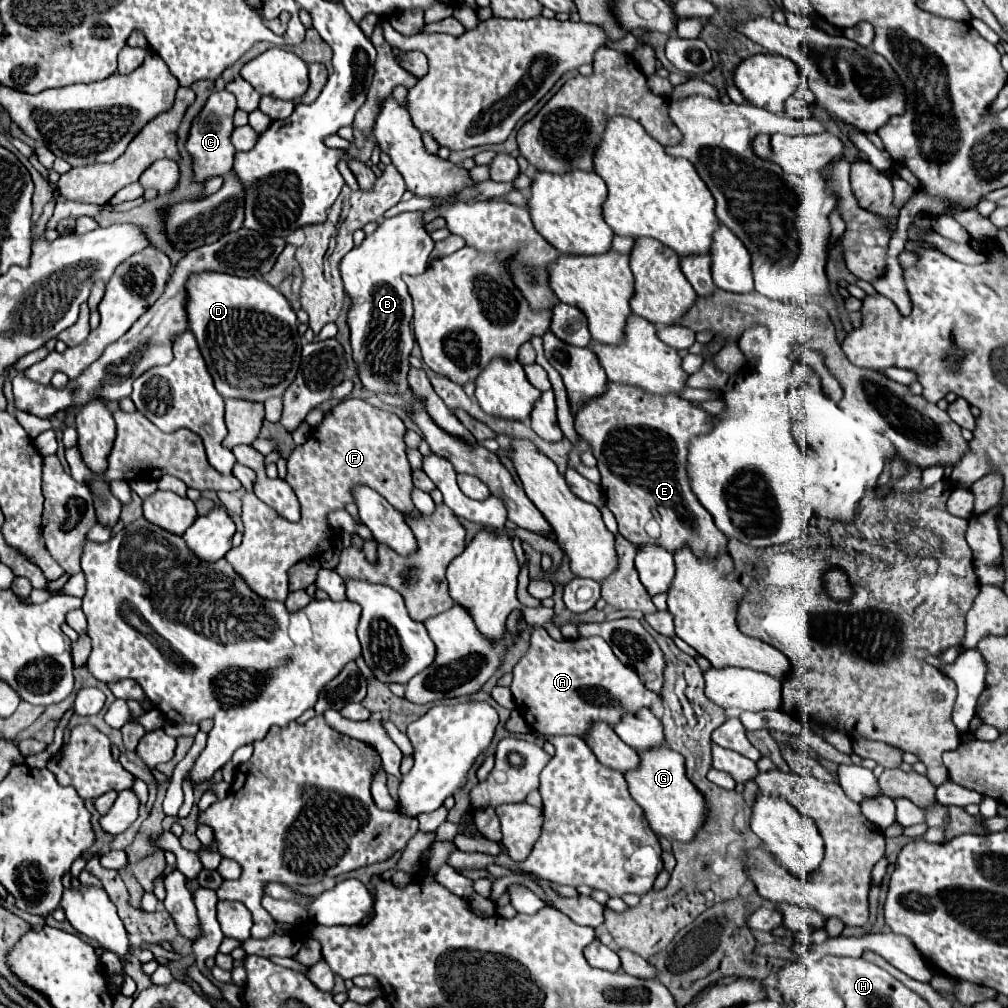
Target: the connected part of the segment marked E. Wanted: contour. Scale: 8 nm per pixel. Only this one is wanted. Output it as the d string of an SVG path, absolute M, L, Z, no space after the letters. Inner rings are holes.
M611 382L603 398L595 398L575 416L577 434L589 442L597 458L601 488L607 498L605 506L613 512L619 534L633 546L657 544L671 554L687 546L699 558L727 554L727 536L717 530L711 514L691 492L685 472L689 440L697 434L707 434L717 424L717 418L711 422L709 416L705 410L699 410L675 394L651 398L651 394L643 394L637 386ZM651 518L657 520L661 528L657 540L645 532Z

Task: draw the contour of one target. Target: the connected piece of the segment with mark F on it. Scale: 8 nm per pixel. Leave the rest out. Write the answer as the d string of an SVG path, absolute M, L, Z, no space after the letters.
M343 400L331 410L319 428L309 434L309 440L303 446L297 446L287 458L287 476L285 482L293 488L301 504L301 520L289 522L277 514L271 506L261 502L253 494L255 472L247 466L235 464L233 476L247 488L243 496L243 544L227 552L229 564L245 578L245 582L263 598L285 602L287 572L293 564L307 560L315 554L315 548L321 540L333 540L335 532L327 524L327 514L337 508L345 508L347 502L353 502L351 488L365 484L377 490L391 506L395 506L405 516L415 510L411 502L411 466L405 456L405 424L399 416L379 410L365 400Z

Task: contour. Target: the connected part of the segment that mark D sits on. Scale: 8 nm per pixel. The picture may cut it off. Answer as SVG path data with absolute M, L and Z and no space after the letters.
M199 272L187 280L187 324L195 334L199 350L207 362L215 388L223 398L245 398L265 402L271 396L281 396L293 382L301 362L301 338L297 332L295 312L285 296L271 284L253 276L239 278L223 272Z

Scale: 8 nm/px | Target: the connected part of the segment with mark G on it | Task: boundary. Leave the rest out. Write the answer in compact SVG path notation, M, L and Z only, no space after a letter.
M657 746L651 750L639 752L639 766L625 772L625 780L633 800L645 810L645 818L655 834L661 834L669 840L689 842L705 820L705 798L685 776L685 760L679 752L669 750L667 746Z

